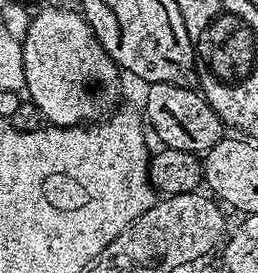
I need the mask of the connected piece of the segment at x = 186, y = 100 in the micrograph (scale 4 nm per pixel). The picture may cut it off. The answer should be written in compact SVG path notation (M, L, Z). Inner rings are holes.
M155 83L145 91L143 114L147 119L148 129L157 133L162 147L201 156L215 144L219 144L221 138L226 137L225 123L196 89L175 83Z

